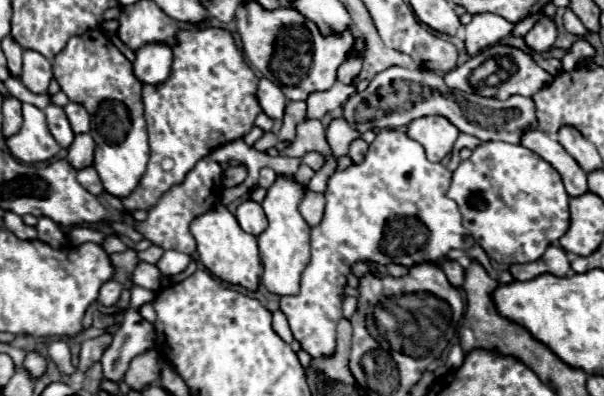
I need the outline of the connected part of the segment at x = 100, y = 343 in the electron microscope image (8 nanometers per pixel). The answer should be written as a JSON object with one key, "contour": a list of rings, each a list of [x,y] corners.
{"contour":[[[111,333],[99,335],[99,337],[95,337],[95,339],[85,339],[83,345],[81,345],[81,361],[79,361],[79,369],[85,371],[85,369],[91,367],[95,361],[99,361],[101,355],[103,355],[103,351],[111,345],[111,339],[113,339]]]}

